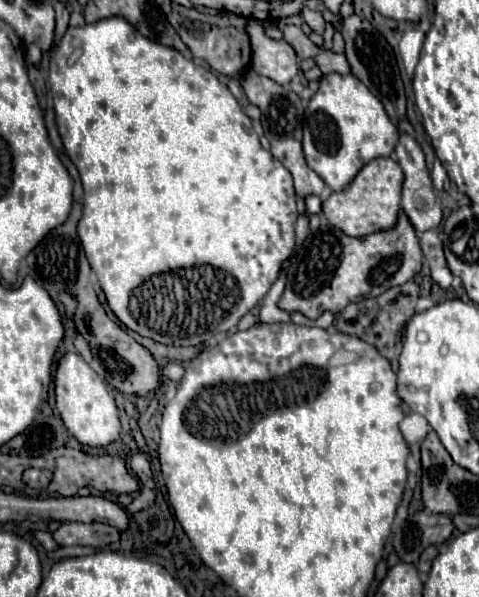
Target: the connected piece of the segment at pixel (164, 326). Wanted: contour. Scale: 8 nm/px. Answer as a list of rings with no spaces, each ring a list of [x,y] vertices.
[[[118,16],[94,24],[84,24],[80,28],[68,28],[60,46],[52,50],[50,84],[58,132],[72,164],[80,172],[84,188],[84,212],[78,222],[78,236],[88,256],[88,262],[98,276],[100,288],[106,294],[110,310],[132,332],[170,346],[208,344],[220,332],[226,334],[228,330],[234,330],[238,320],[262,302],[262,298],[274,284],[282,262],[288,260],[294,252],[295,223],[298,218],[292,174],[268,150],[262,148],[250,118],[244,114],[236,98],[210,70],[196,66],[192,60],[186,60],[174,48],[156,44],[140,36],[134,26]]]

